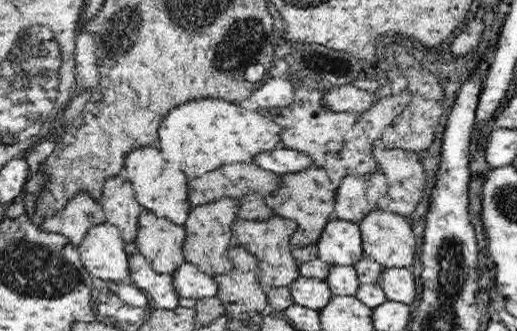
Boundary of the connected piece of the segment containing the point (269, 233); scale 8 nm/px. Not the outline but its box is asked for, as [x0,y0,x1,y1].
[232,216,299,293]

